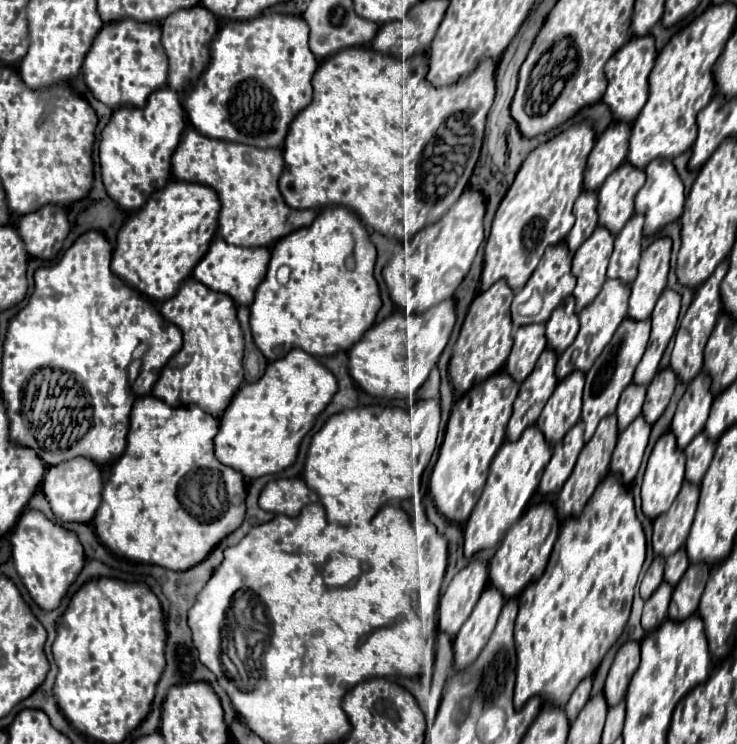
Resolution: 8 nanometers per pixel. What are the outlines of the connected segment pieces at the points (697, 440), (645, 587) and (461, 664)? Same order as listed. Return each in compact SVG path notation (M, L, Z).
M700 433L700 437L694 437L688 445L688 449L684 449L686 453L686 479L690 483L700 483L710 461L714 455L716 443L712 439L706 437L706 433Z
M658 555L658 557L654 557L650 569L646 571L646 575L644 575L642 583L640 583L642 599L648 599L654 593L654 589L662 583L662 573L664 573L664 559Z
M492 585L484 589L484 597L480 597L480 601L476 603L472 617L468 617L460 633L454 637L454 669L456 671L464 669L478 657L478 653L486 645L498 621L502 605L504 605L502 593L496 593Z

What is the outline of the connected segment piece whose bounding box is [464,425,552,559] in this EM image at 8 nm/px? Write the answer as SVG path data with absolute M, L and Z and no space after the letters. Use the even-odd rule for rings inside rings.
M530 425L520 435L520 441L504 441L496 457L492 459L484 491L476 507L472 509L468 521L464 523L464 555L468 559L480 549L498 545L504 533L508 531L508 527L522 517L550 457L552 457L552 445L544 441L544 435L540 433L540 429L536 429L536 425Z

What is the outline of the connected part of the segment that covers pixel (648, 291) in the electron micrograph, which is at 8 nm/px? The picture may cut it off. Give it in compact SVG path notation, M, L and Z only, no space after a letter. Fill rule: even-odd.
M658 237L642 251L638 277L630 285L632 295L628 305L630 307L628 317L636 321L650 317L658 295L666 287L670 249L672 249L670 237Z

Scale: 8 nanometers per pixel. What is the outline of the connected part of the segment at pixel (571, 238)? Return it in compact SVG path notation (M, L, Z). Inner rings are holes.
M582 191L580 197L574 203L574 215L576 215L576 223L572 227L572 231L566 237L566 245L570 249L570 253L574 253L594 231L594 227L598 225L598 195L596 191Z

